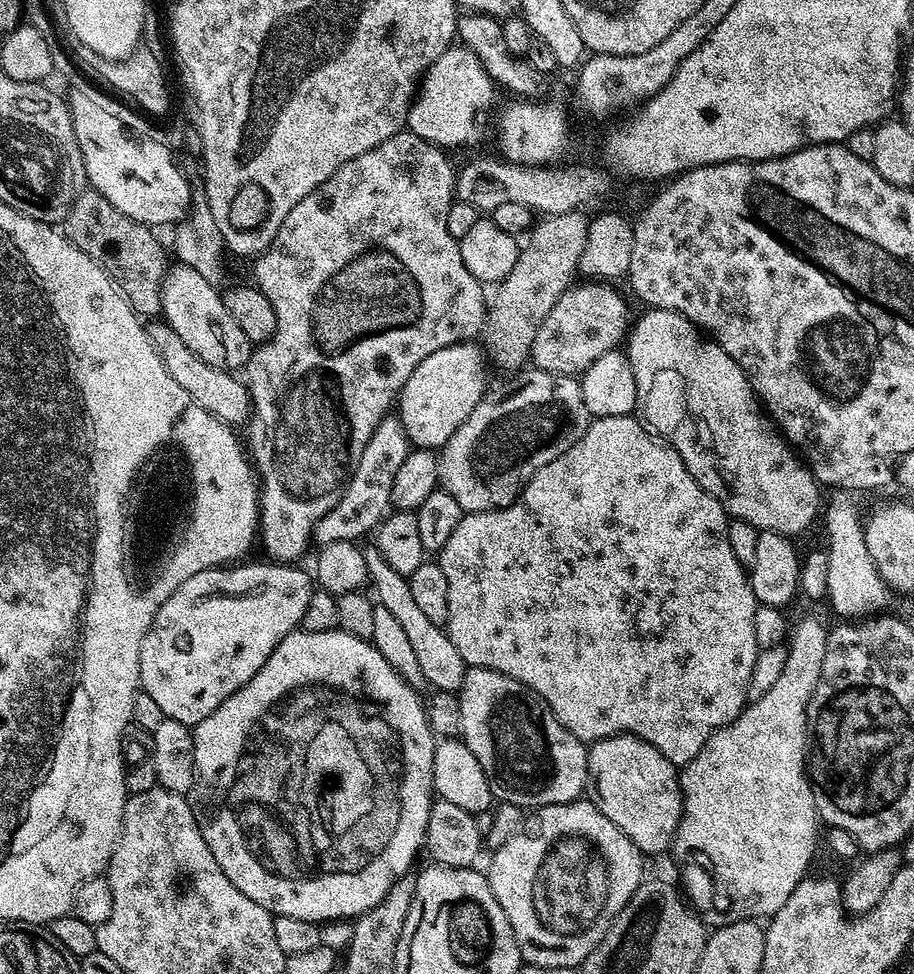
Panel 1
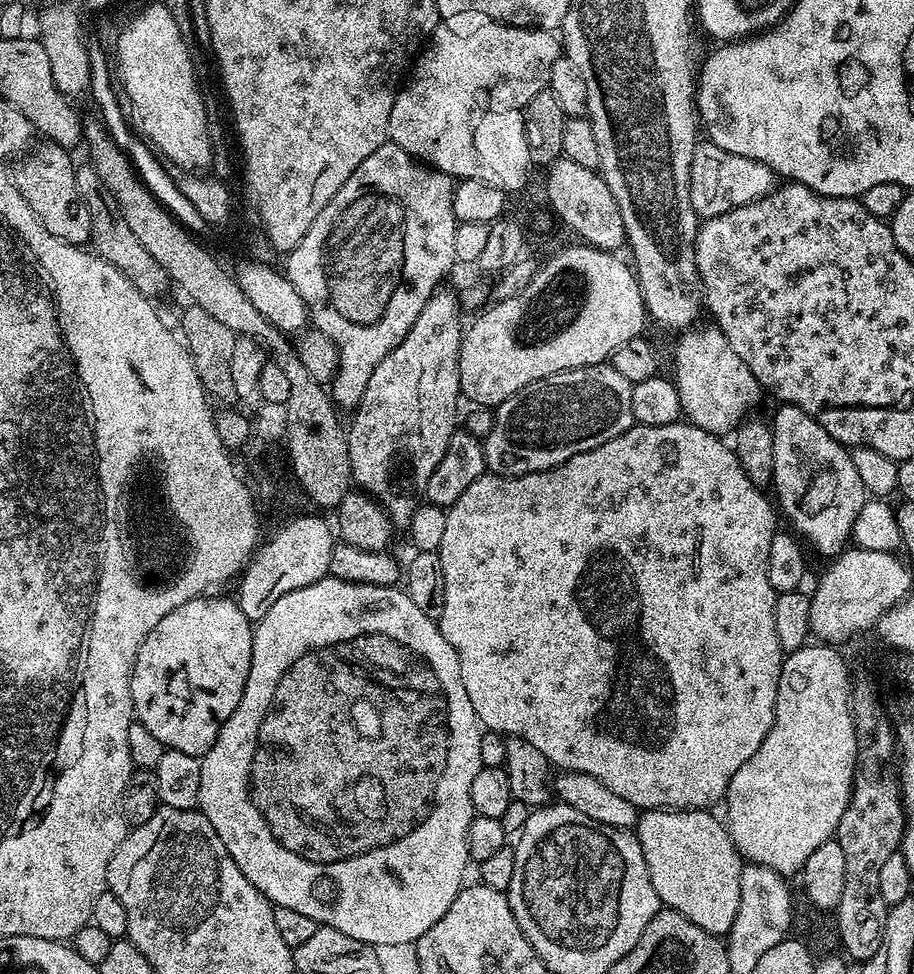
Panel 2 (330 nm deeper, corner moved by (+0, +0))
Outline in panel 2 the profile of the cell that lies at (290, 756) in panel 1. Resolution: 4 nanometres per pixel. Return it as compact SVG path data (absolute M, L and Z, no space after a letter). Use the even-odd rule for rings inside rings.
M327 575L313 585L304 586L294 590L276 602L267 610L265 616L255 625L252 634L252 661L250 662L250 674L246 678L246 690L242 690L242 702L230 714L230 718L222 726L214 746L201 759L200 769L202 770L202 786L200 787L199 811L204 813L205 818L214 826L218 838L222 838L222 846L230 850L230 858L246 874L246 878L267 900L272 901L275 906L290 906L290 910L298 910L301 914L307 914L309 918L314 918L317 926L342 930L342 934L350 934L350 938L358 938L358 942L366 942L370 945L380 943L412 943L422 938L446 910L450 910L450 902L465 887L464 871L470 867L468 858L468 831L470 822L474 815L472 803L470 802L470 786L474 782L474 774L478 774L481 768L480 762L480 734L482 725L479 718L474 714L474 706L470 706L470 697L466 695L466 686L462 686L462 670L458 666L458 654L454 654L454 646L446 642L446 638L440 632L440 625L432 620L399 587L374 586L373 584L351 584L342 582L338 578Z

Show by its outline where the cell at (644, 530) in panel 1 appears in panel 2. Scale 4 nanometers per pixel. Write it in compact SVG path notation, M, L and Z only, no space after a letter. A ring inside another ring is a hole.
M677 422L666 426L633 423L632 428L618 434L618 438L610 438L610 442L602 442L602 446L594 446L594 450L574 454L574 458L548 468L545 472L531 472L525 476L495 474L479 476L473 484L466 486L466 494L462 494L462 498L458 498L458 502L454 502L452 507L447 509L446 531L444 531L439 551L446 586L446 602L442 606L438 623L446 642L450 642L450 646L454 646L454 654L458 654L458 666L462 670L462 686L466 686L466 695L470 697L470 706L474 706L474 714L487 731L498 732L505 737L521 736L523 740L530 742L530 746L542 750L549 764L565 772L581 772L590 774L590 778L598 778L598 782L603 782L609 790L614 790L614 794L626 798L626 802L630 802L638 810L654 808L708 810L713 807L711 804L716 804L719 800L721 803L728 795L730 778L734 778L734 774L738 774L738 769L742 767L742 762L746 762L750 754L754 754L754 750L762 746L762 738L766 738L774 722L778 682L786 654L780 648L778 630L774 630L774 602L778 594L770 586L766 566L770 558L770 542L778 531L778 524L776 524L778 512L773 501L771 499L768 501L764 497L765 493L746 478L735 451L729 445L727 448L724 442L721 437L715 436L712 432L702 430L687 422Z

